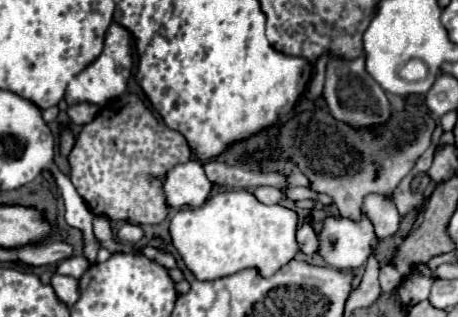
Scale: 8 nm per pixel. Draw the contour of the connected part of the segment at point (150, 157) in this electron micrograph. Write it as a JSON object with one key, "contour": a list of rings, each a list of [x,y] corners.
{"contour":[[[125,95],[99,109],[97,117],[83,125],[69,153],[71,183],[93,215],[137,225],[163,223],[169,205],[163,193],[167,173],[191,159],[191,149],[181,133],[157,119],[137,95]]]}

